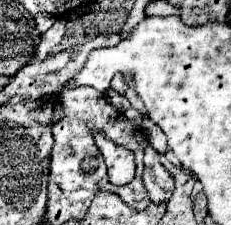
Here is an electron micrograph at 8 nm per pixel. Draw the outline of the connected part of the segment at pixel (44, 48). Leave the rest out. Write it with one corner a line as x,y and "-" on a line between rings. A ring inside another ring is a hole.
57,19
55,25
41,35
41,43
37,47
37,57
39,59
47,59
51,55
51,51
55,49
53,45
59,45
61,43
63,33
65,33
65,21
63,19

